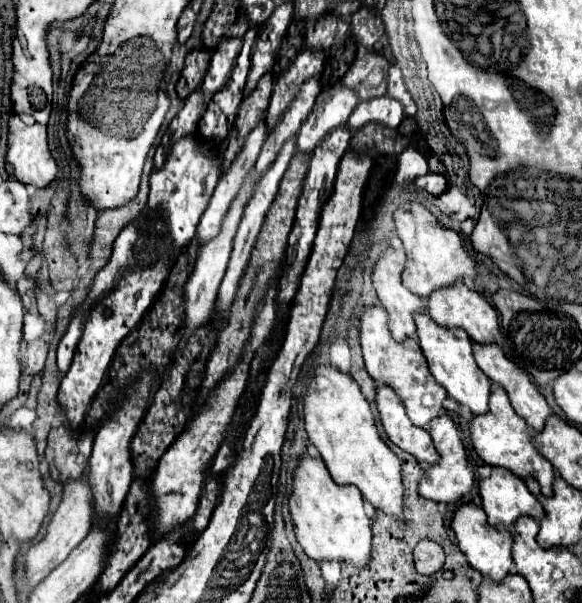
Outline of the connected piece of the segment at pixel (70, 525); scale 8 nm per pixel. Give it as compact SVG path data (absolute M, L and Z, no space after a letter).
M83 473L77 479L65 481L63 501L61 501L59 509L55 511L55 515L47 527L45 539L35 543L25 557L25 569L27 569L25 579L29 581L31 587L41 583L59 563L63 563L63 559L67 559L67 555L81 543L81 539L91 529L91 521L93 521L93 497L91 497L91 485L87 481L87 473Z

